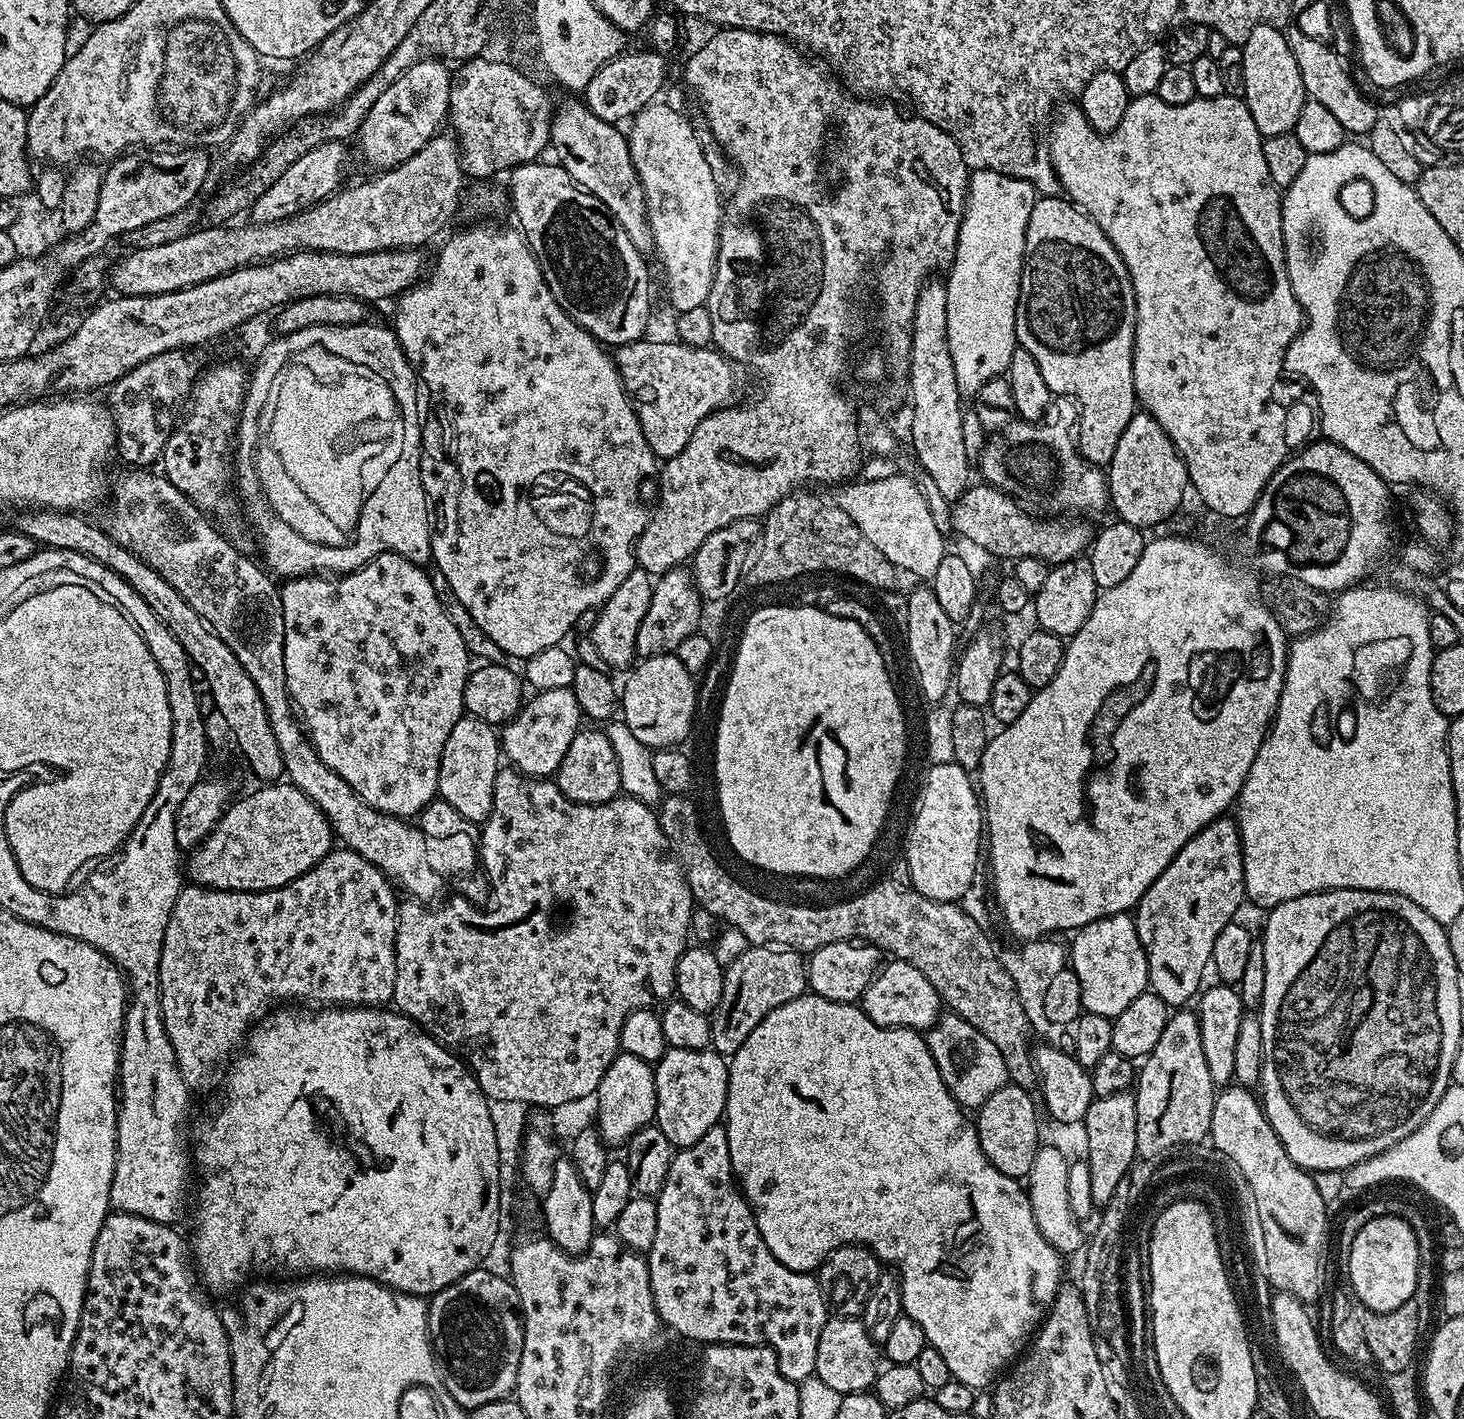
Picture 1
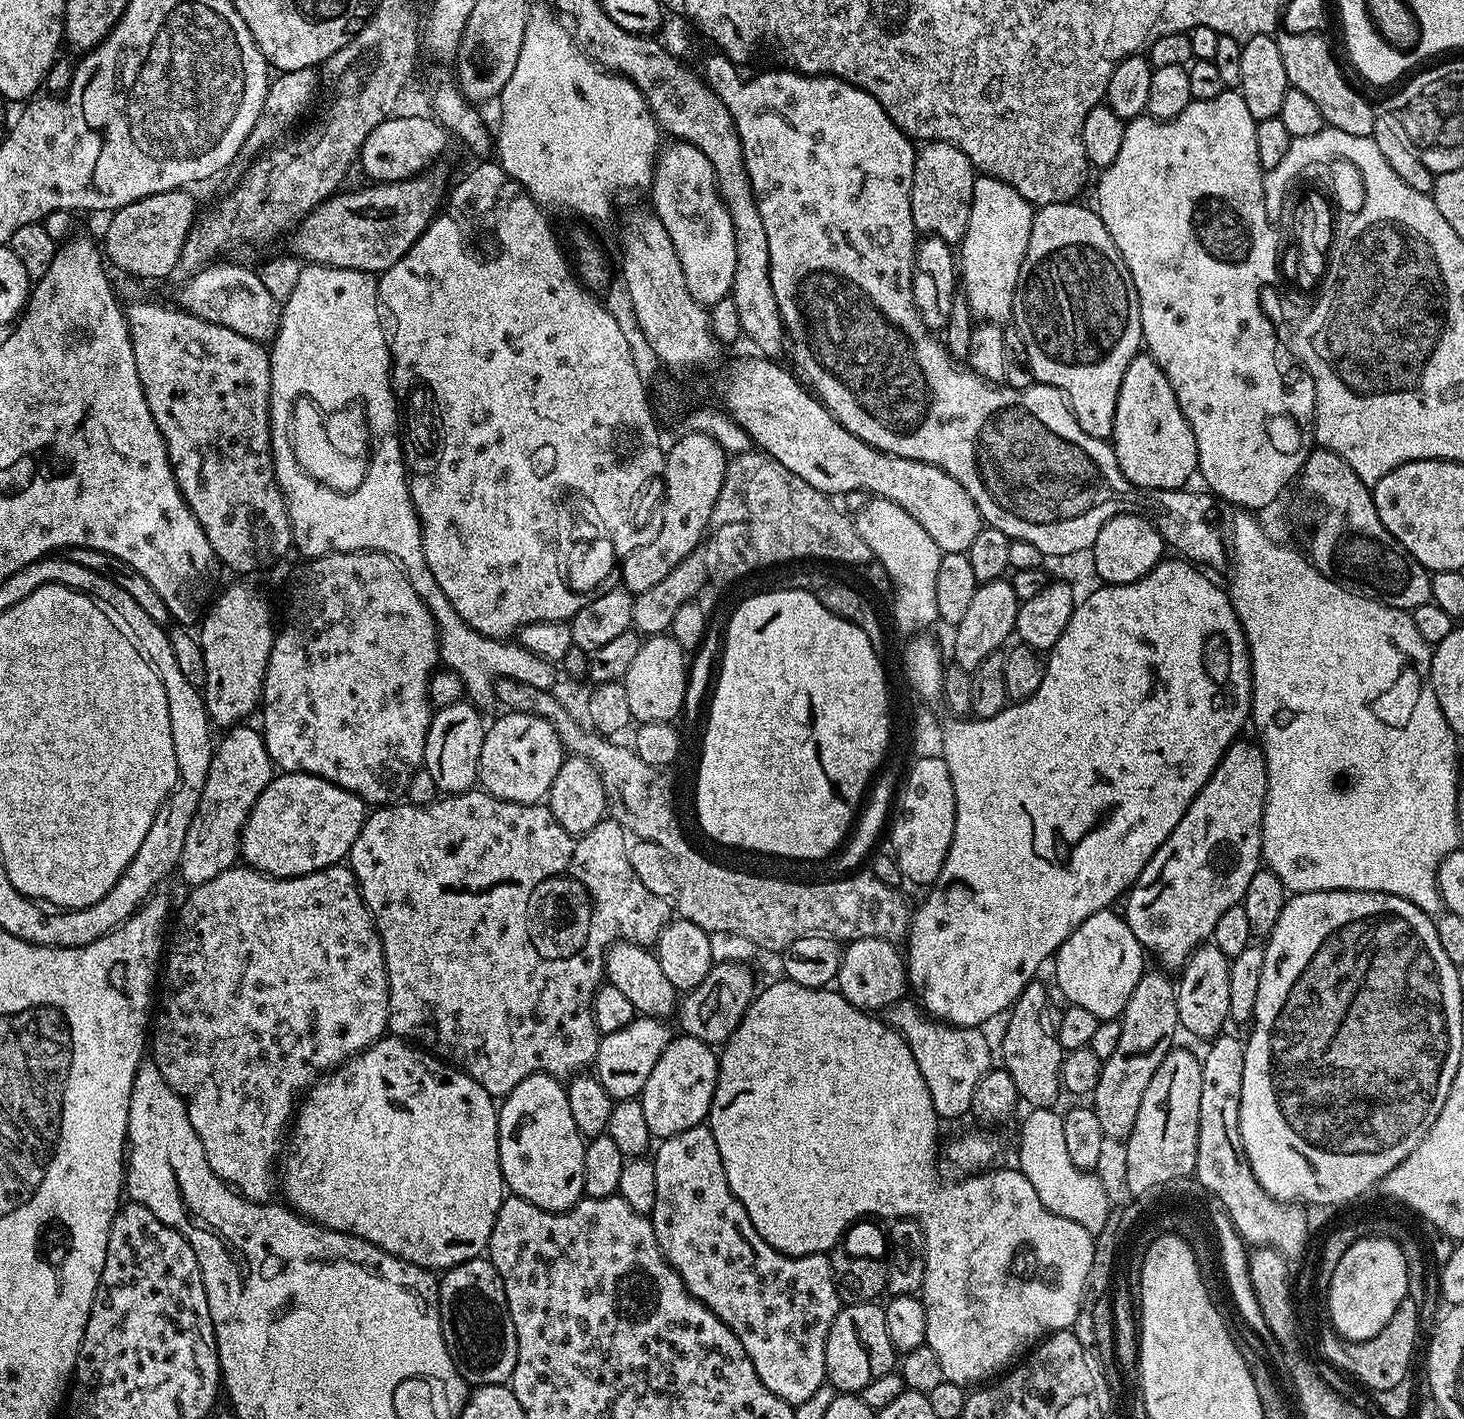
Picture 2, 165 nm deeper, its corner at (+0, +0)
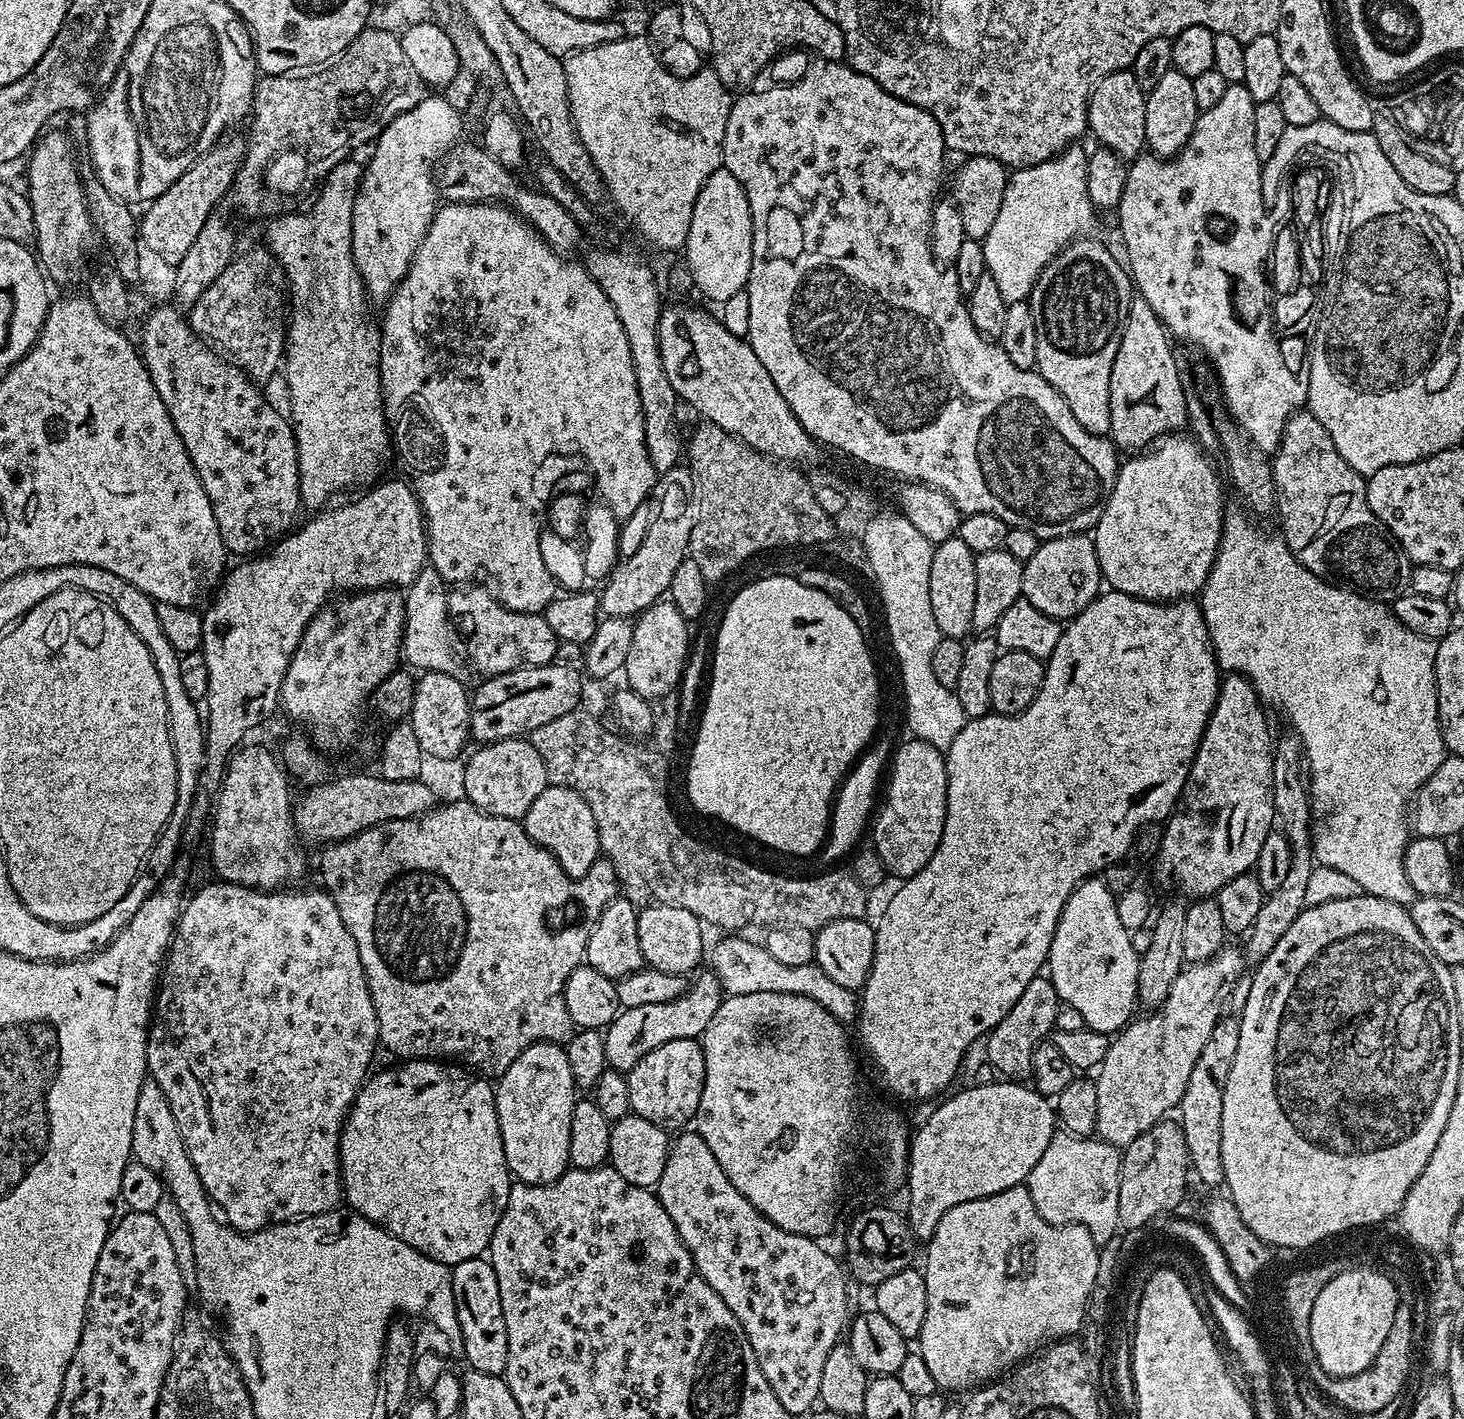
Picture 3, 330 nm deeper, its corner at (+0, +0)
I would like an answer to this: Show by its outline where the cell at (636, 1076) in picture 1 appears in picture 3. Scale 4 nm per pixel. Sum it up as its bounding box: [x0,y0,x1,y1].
[603,971,726,1074]

